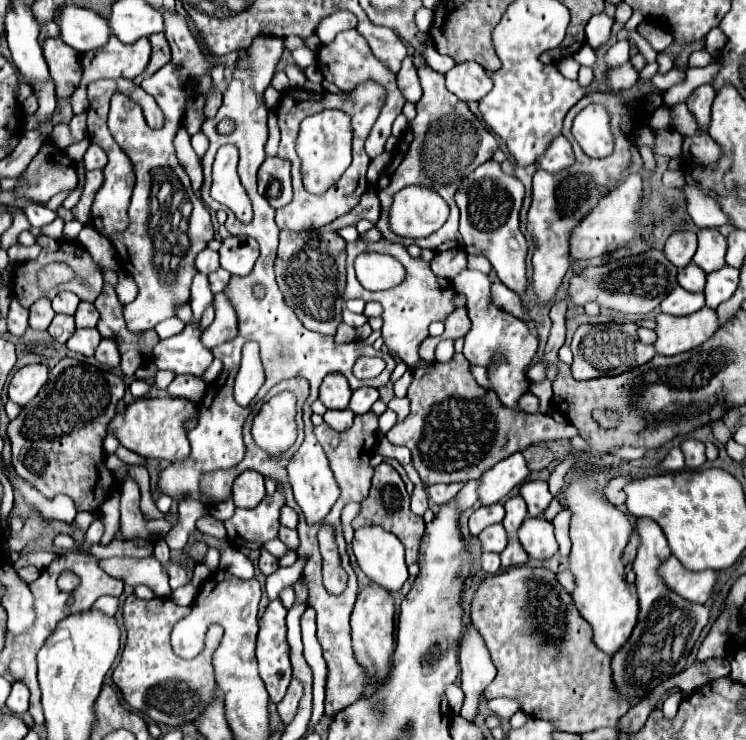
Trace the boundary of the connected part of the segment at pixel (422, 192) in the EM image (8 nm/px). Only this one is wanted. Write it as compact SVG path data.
M410 185L394 195L390 207L390 227L398 235L426 237L448 219L448 203L430 187Z

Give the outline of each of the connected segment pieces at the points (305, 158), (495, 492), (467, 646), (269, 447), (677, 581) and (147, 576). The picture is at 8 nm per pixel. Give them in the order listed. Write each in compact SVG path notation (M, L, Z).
M324 110L300 123L296 151L302 161L302 181L310 193L328 191L351 163L351 119L340 110Z
M514 453L508 459L496 463L492 469L484 471L478 485L478 501L482 505L494 505L502 501L516 485L524 483L530 469L522 453Z
M472 623L466 625L460 639L460 669L462 691L466 695L460 715L470 721L478 715L478 701L482 699L484 685L492 683L496 677L496 667L484 645L484 639Z
M288 391L264 403L252 423L252 435L260 449L274 457L288 451L297 438L295 416L296 397Z
M670 555L658 567L658 575L666 583L668 589L672 589L674 593L678 593L682 599L690 603L704 603L712 595L714 583L718 579L716 571L712 569L698 571L698 573L686 571L674 555Z
M112 557L112 559L100 559L100 567L116 579L122 579L130 586L150 585L156 593L156 597L170 597L170 585L168 575L164 573L162 565L154 557L144 559L130 559L130 557Z

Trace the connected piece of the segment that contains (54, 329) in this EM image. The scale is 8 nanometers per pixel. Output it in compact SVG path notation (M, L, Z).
M56 315L48 327L48 333L58 343L66 343L74 335L74 331L76 331L76 325L74 325L74 317L70 315Z

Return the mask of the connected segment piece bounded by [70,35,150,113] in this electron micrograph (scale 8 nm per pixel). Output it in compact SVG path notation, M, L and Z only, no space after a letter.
M114 35L110 37L108 45L96 49L96 51L90 51L90 53L84 53L82 55L82 69L84 69L84 75L82 75L82 83L80 87L74 91L70 103L72 103L72 111L74 113L82 113L88 109L88 95L86 95L86 87L90 81L98 81L98 79L118 79L118 77L124 77L124 79L134 79L138 77L146 65L150 61L150 41L144 37L144 39L138 39L136 43L132 45L126 45L126 43L120 43L120 39L116 39Z

